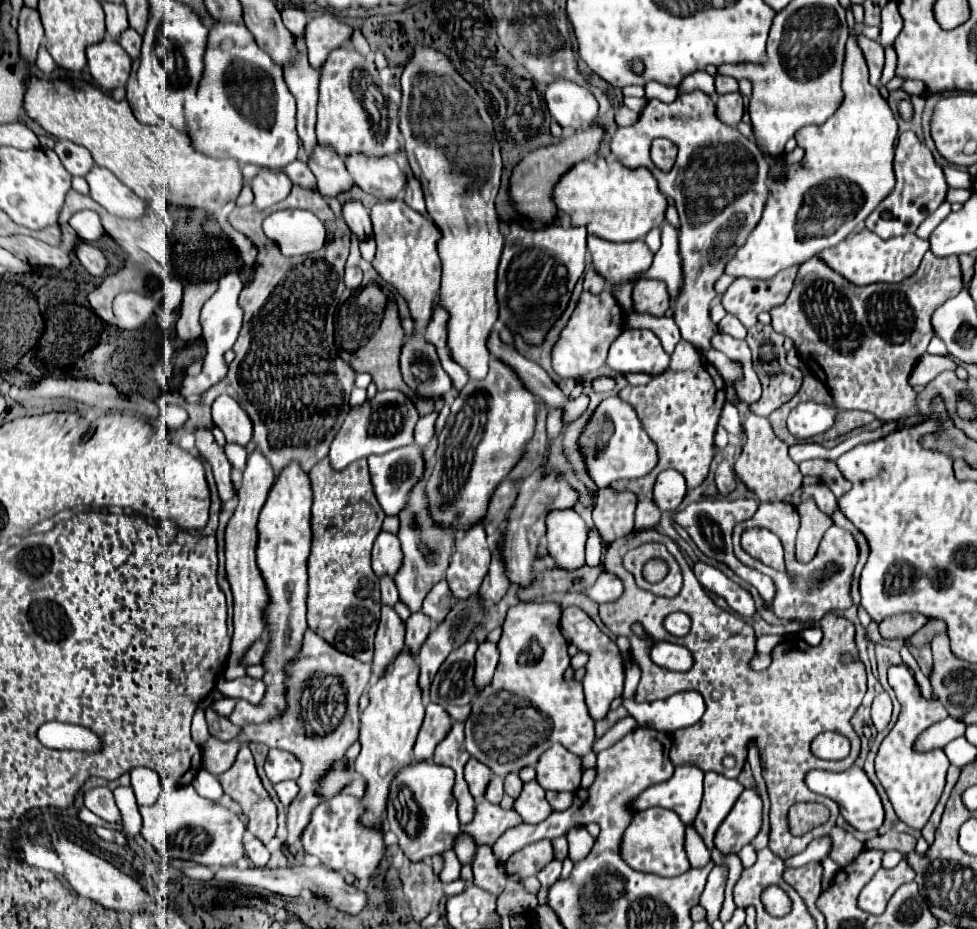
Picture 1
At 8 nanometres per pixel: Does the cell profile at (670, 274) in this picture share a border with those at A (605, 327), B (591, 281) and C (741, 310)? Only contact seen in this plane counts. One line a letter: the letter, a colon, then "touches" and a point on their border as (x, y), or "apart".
A: apart
B: apart
C: apart

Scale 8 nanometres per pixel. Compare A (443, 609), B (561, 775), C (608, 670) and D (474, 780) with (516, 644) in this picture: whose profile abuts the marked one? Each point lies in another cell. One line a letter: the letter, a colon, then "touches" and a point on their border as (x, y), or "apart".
A: apart
B: touches (566, 749)
C: touches (585, 703)
D: touches (482, 764)

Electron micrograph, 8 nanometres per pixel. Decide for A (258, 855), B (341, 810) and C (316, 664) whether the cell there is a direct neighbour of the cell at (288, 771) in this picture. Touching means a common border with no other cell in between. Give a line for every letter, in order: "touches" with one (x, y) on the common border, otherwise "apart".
A: apart
B: apart
C: touches (294, 755)

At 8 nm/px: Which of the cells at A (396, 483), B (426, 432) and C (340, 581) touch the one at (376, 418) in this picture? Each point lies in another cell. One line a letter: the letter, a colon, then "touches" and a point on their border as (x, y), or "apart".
A: touches (390, 450)
B: touches (415, 428)
C: touches (346, 466)

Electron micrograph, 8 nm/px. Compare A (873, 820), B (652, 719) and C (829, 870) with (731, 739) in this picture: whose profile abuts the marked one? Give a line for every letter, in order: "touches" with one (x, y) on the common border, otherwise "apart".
A: touches (822, 794)
B: touches (677, 693)
C: touches (834, 861)

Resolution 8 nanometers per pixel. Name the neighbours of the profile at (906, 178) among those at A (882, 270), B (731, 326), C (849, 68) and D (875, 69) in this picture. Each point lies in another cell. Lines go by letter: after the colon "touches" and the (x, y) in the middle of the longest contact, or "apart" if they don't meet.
A: touches (890, 238)
B: apart
C: touches (894, 175)
D: apart

